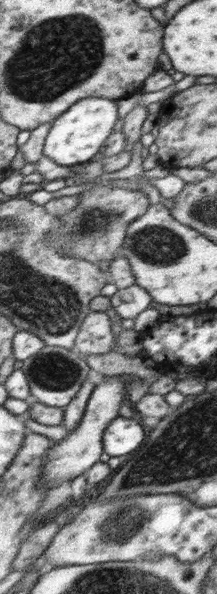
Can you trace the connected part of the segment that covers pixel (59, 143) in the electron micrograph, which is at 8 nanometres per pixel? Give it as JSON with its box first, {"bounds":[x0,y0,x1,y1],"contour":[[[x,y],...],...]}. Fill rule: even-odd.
{"bounds":[44,97,119,166],"contour":[[[107,97],[81,99],[69,107],[67,112],[56,118],[46,138],[44,154],[61,166],[88,163],[107,146],[119,118],[119,106],[116,100]]]}

